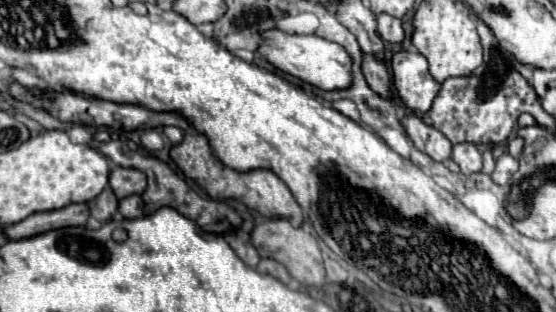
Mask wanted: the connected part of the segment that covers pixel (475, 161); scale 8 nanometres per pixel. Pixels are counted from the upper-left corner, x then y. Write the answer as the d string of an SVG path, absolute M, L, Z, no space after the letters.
M456 144L452 150L452 160L460 166L462 174L474 174L482 168L482 154L476 144Z

